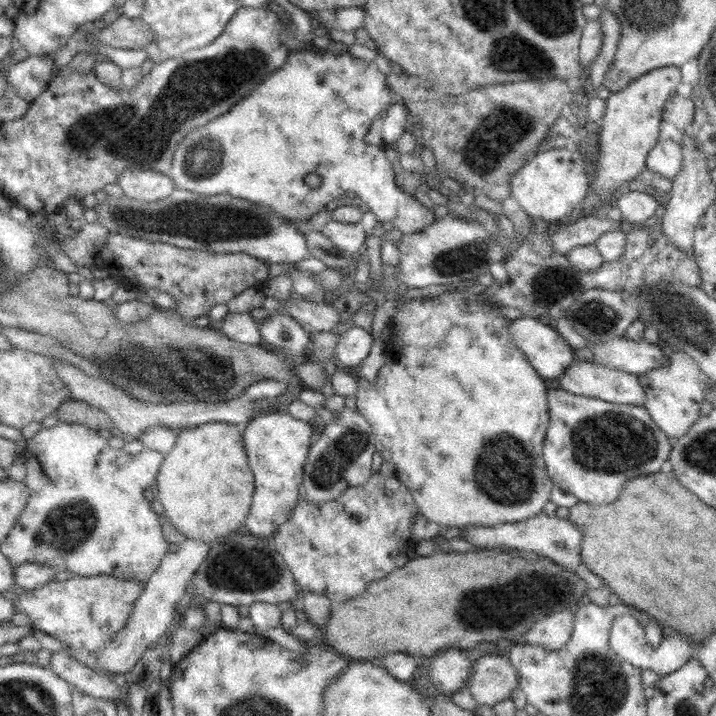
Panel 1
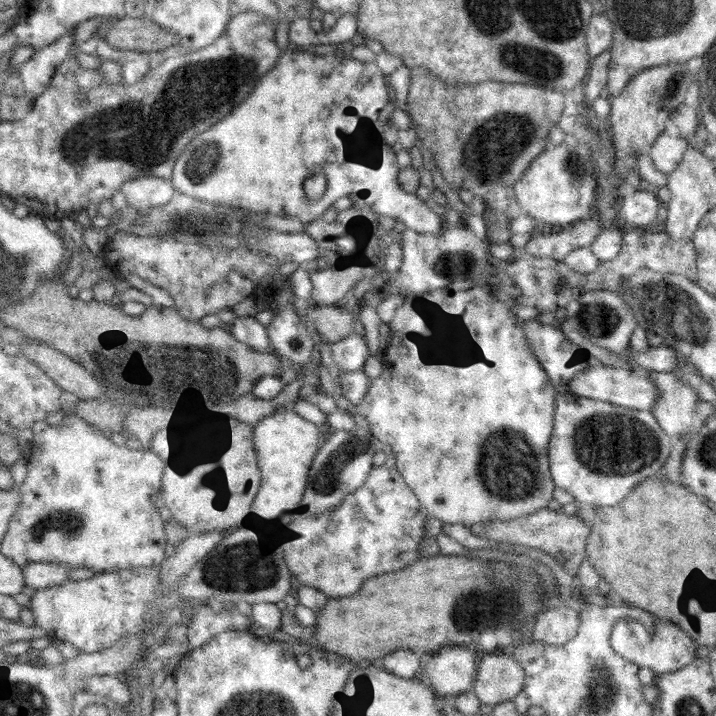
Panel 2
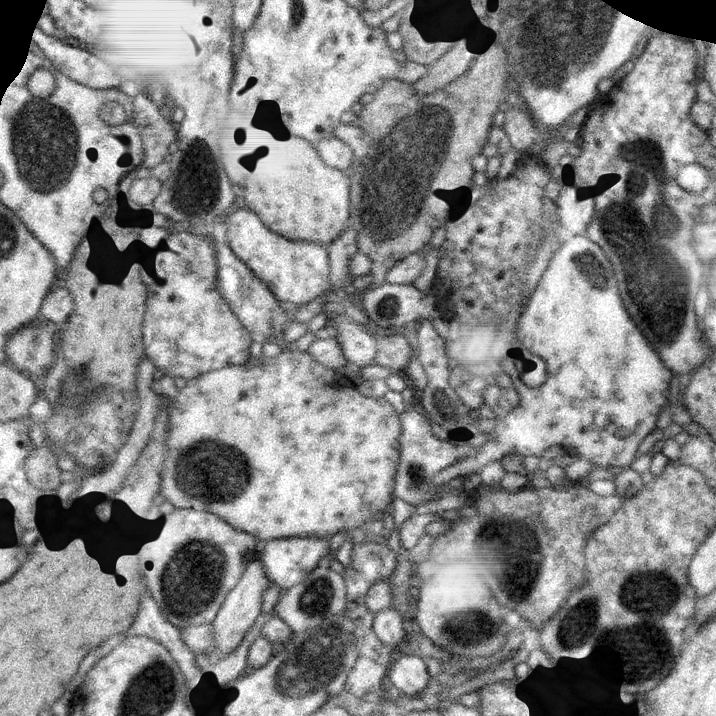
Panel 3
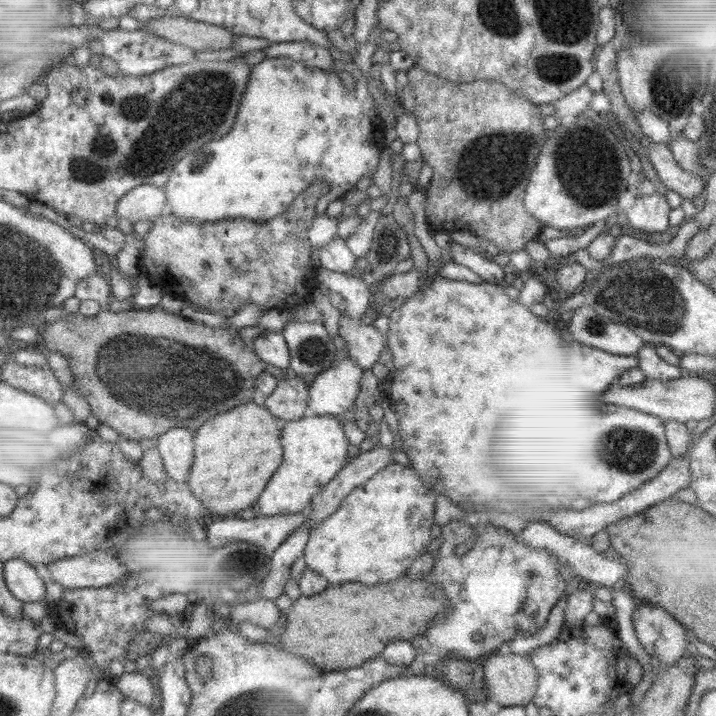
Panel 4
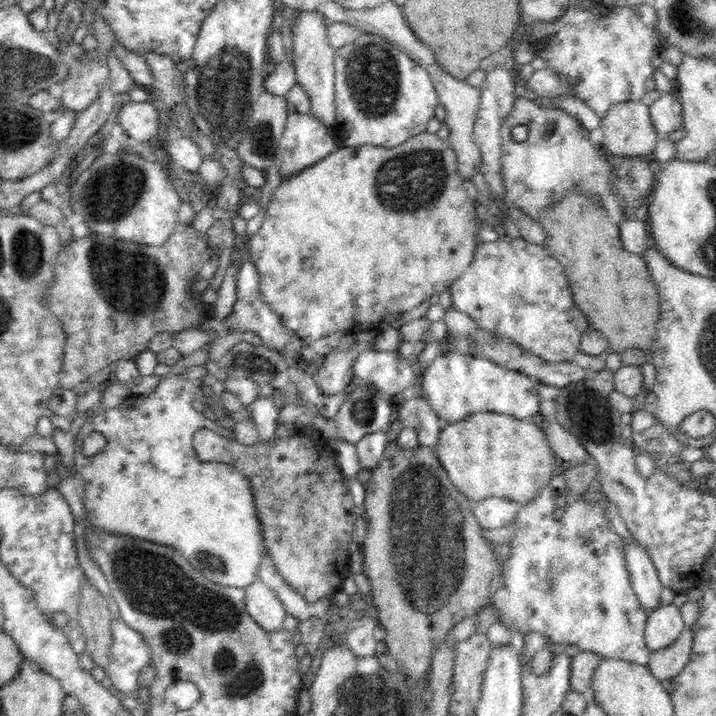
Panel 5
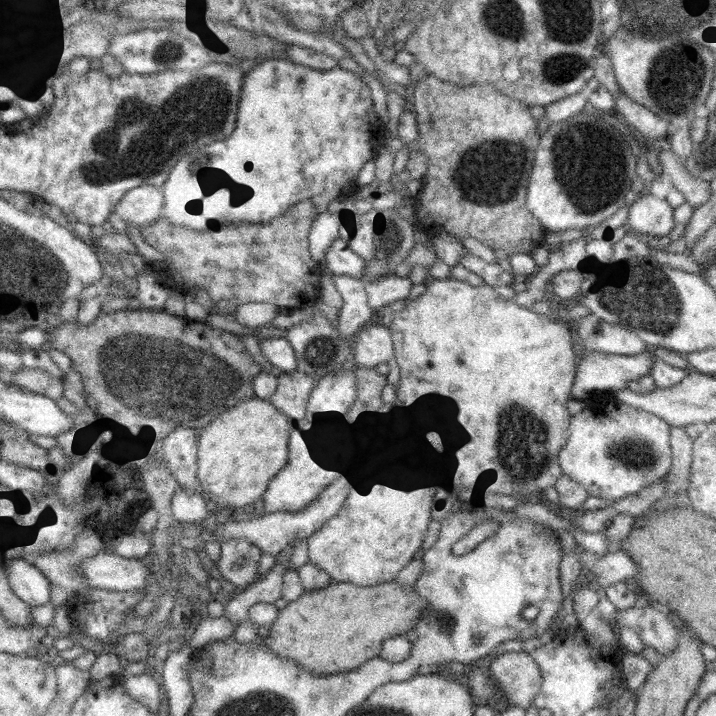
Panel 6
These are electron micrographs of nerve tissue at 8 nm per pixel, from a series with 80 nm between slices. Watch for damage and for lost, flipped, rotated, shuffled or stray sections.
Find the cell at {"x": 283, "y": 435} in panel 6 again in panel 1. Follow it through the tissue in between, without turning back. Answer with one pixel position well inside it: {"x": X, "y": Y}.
{"x": 208, "y": 488}

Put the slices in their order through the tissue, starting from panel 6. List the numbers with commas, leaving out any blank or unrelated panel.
6, 4, 5, 3, 2, 1

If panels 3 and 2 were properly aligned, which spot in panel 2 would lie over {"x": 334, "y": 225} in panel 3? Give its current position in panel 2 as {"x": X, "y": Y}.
{"x": 239, "y": 423}

